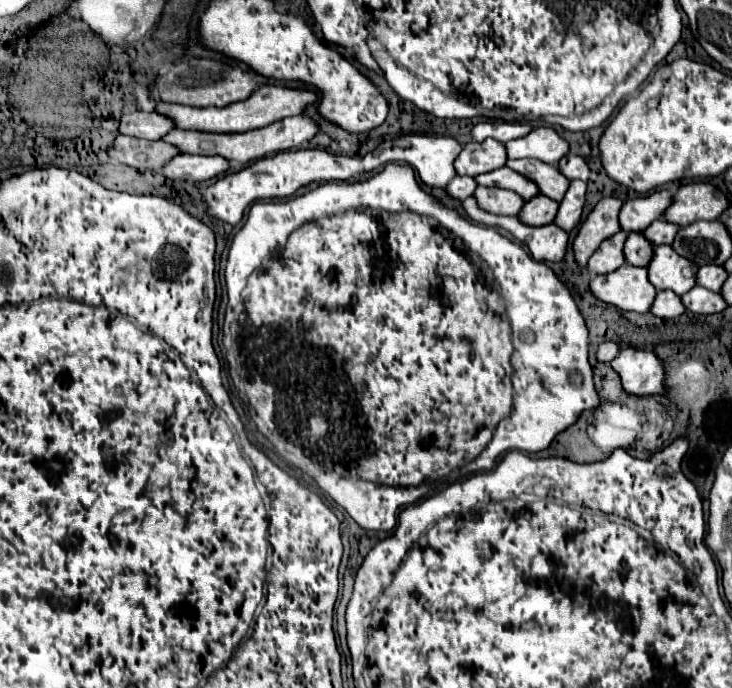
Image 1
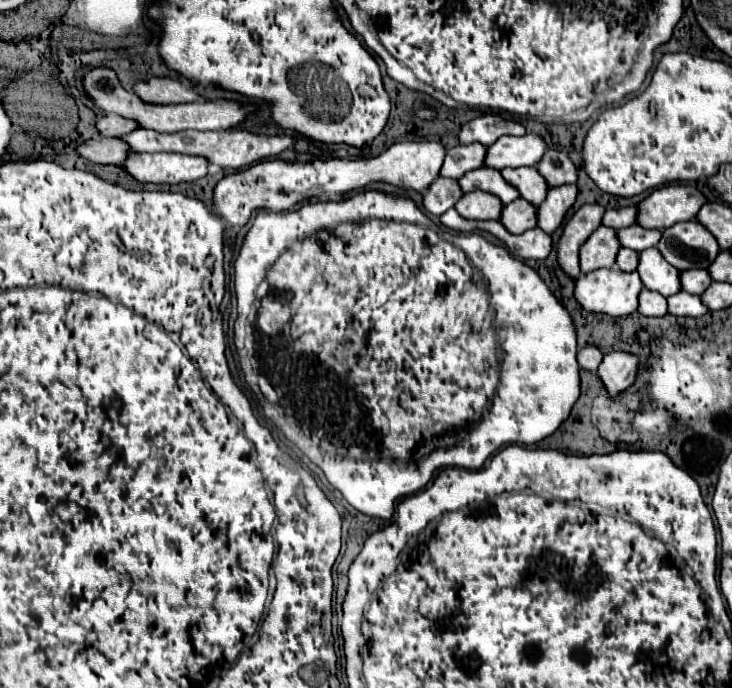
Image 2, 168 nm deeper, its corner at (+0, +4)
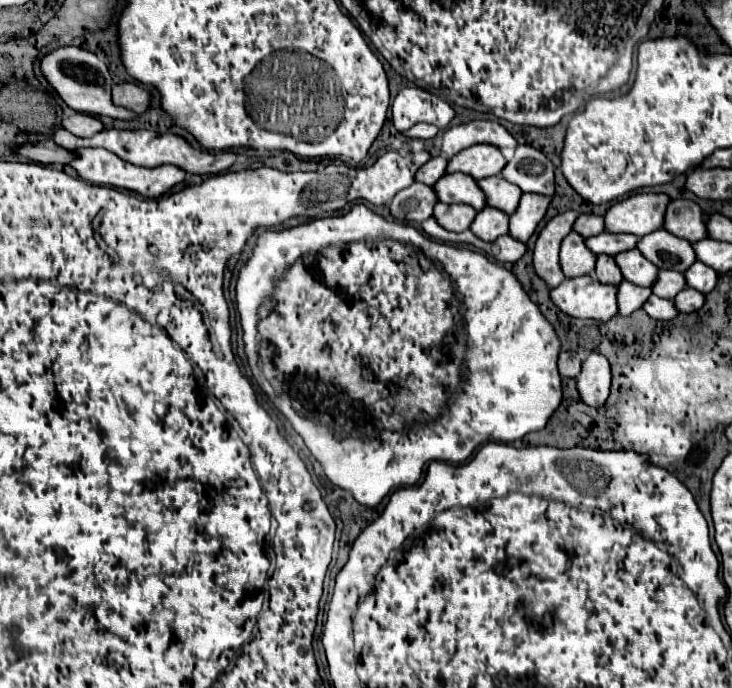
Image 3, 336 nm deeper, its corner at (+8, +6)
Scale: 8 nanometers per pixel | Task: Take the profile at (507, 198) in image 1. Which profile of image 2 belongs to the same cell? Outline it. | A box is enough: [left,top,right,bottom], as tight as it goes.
[455,190,501,220]

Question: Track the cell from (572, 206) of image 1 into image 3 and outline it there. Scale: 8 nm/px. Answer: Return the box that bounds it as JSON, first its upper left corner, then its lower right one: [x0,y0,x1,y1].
[509,194,549,242]

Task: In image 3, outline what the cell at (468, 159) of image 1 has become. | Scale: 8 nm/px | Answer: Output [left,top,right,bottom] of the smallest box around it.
[415,156,447,186]

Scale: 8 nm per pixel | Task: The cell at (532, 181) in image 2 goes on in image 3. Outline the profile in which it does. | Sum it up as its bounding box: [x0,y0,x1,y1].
[477,176,523,214]

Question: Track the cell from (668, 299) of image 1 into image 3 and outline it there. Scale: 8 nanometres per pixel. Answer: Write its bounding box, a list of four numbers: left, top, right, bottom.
[617,280,651,316]

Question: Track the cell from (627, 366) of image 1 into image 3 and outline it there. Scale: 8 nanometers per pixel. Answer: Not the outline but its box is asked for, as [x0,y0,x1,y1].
[575,352,611,408]

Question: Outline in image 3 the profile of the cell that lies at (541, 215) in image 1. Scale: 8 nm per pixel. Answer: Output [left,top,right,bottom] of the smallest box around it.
[471,206,509,242]

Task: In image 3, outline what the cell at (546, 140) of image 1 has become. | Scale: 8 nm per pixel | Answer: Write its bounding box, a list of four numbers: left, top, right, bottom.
[445,144,507,180]

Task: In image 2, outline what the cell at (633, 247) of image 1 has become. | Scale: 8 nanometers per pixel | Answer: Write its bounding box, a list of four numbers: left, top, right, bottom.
[617,248,639,272]

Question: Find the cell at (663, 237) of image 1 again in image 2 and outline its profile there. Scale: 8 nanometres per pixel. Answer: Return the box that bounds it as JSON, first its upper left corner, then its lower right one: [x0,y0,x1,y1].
[617,224,661,252]

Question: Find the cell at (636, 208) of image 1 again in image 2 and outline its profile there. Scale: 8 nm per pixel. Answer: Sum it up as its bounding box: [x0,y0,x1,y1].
[603,206,637,230]

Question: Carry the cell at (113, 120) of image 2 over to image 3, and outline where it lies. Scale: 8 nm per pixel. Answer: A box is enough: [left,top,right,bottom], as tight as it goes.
[61,114,103,138]

